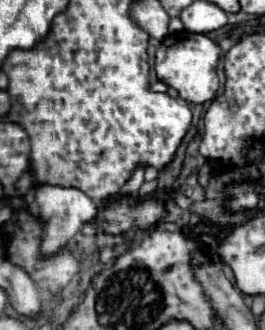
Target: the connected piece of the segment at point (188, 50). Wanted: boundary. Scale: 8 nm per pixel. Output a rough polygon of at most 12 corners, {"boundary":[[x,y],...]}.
{"boundary":[[171,33],[155,55],[157,79],[189,103],[217,93],[219,45]]}

